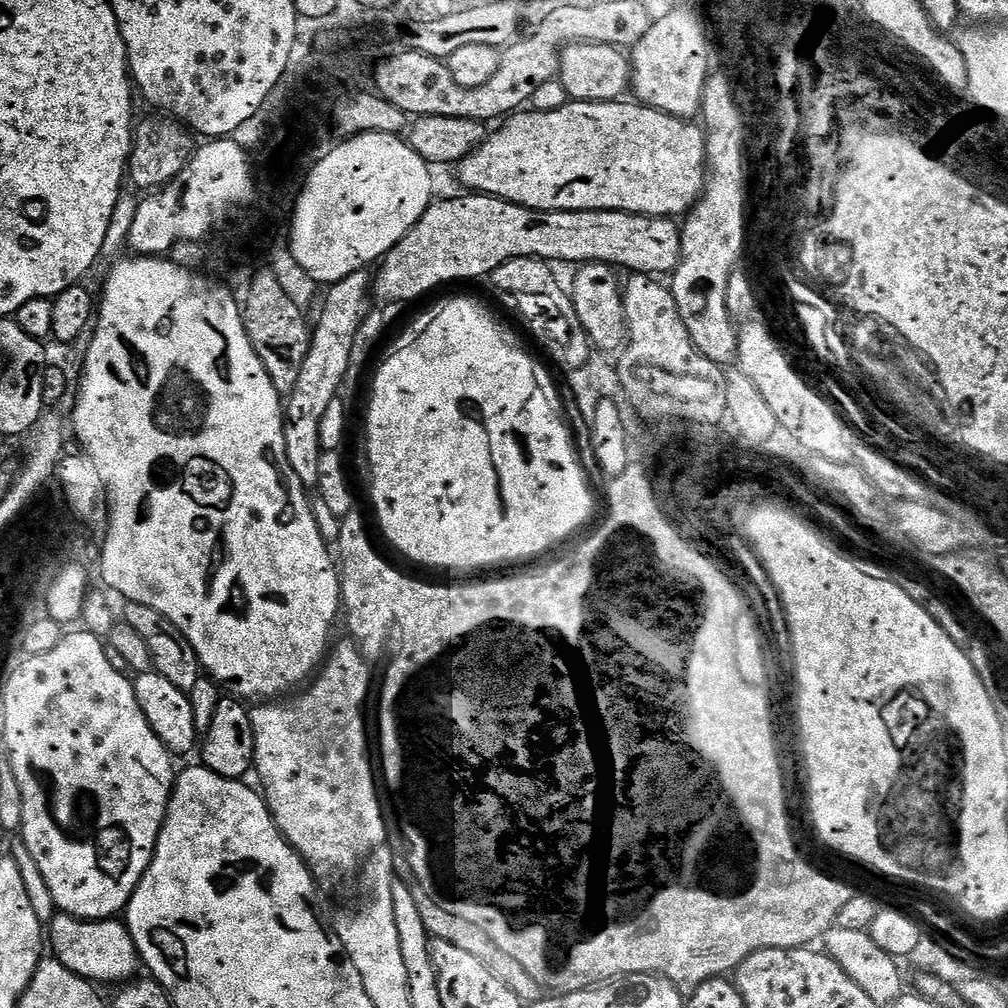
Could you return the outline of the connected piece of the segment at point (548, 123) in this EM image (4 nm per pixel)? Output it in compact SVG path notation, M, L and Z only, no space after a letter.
M572 100L568 104L562 106L560 109L550 110L549 112L537 112L535 110L516 110L512 115L503 121L504 124L496 133L485 135L484 141L477 146L474 151L469 154L465 160L460 161L458 171L460 171L460 180L465 184L465 189L471 190L476 194L483 194L485 196L497 196L503 200L509 200L515 204L521 204L527 208L533 208L536 212L581 212L582 210L610 210L611 212L635 212L637 216L666 216L669 218L680 218L685 214L691 212L692 207L696 205L700 195L704 193L704 182L706 179L706 161L708 155L706 154L706 133L699 123L693 122L691 119L683 116L671 116L657 108L650 108L647 104L639 102L631 102L632 104L624 104L625 102L617 102L615 100L607 100L606 102L586 102L585 100Z

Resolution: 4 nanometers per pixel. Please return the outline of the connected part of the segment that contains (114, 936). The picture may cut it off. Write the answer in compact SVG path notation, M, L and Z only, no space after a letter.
M57 915L50 924L50 944L51 947L52 944L56 947L55 959L60 960L74 974L100 986L103 986L102 984L123 985L125 982L131 981L137 975L135 972L141 971L142 968L140 951L137 950L136 942L131 933L128 932L127 923L116 918L110 920L77 920L75 916Z

